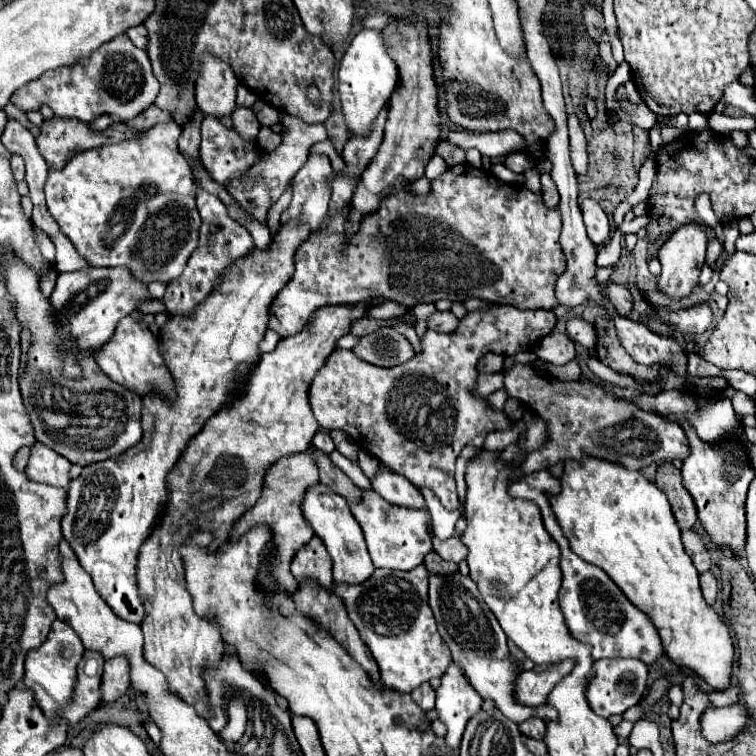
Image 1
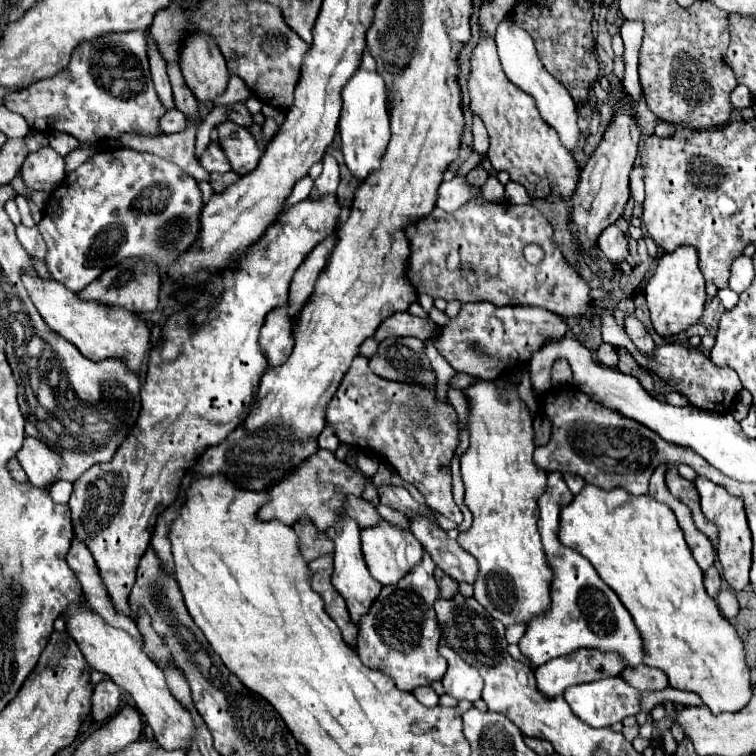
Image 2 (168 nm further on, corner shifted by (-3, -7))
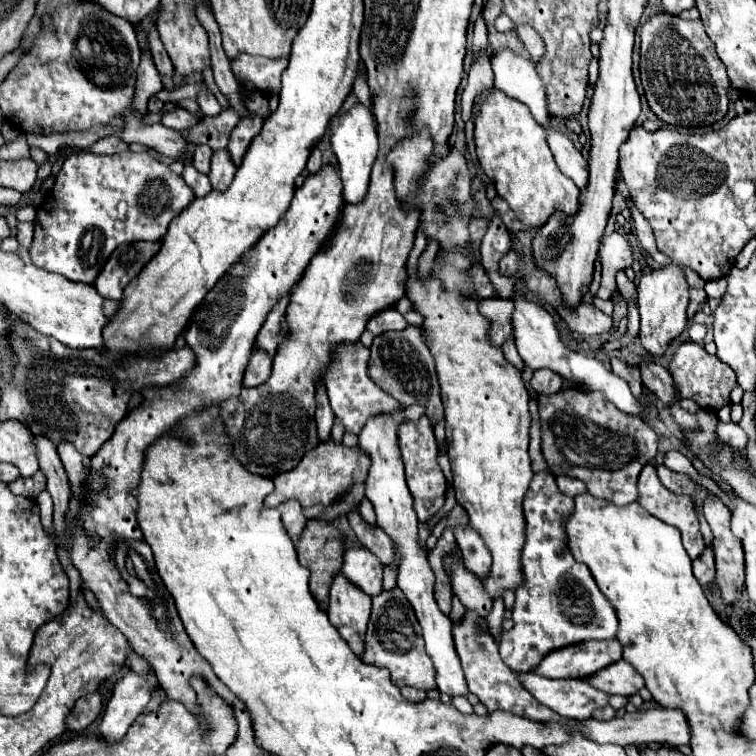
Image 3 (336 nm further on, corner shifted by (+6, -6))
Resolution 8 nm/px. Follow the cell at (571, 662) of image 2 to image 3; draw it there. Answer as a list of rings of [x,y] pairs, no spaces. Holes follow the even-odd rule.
[[[617,639],[583,641],[549,653],[533,673],[547,679],[585,679],[619,659],[621,645]]]

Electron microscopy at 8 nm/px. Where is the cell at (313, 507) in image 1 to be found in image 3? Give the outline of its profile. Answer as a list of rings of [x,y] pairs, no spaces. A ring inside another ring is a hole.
[[[341,571],[335,573],[331,583],[331,601],[329,601],[329,621],[337,627],[339,635],[347,641],[353,653],[363,653],[365,629],[371,613],[371,597],[365,591],[359,591]]]

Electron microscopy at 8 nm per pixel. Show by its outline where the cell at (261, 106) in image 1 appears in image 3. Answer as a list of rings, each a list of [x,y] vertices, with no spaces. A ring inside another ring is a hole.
[[[201,91],[199,97],[197,97],[197,103],[199,103],[201,111],[203,111],[205,115],[209,115],[209,117],[219,115],[219,111],[223,109],[211,91]]]

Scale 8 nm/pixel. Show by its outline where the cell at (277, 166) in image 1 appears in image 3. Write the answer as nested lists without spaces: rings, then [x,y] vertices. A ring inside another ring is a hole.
[[[189,163],[189,165],[185,165],[183,179],[185,179],[185,183],[195,191],[195,195],[197,195],[197,197],[203,197],[203,195],[207,195],[207,193],[213,189],[213,187],[211,187],[211,183],[209,183],[209,177],[207,177],[207,175],[203,175],[201,171],[197,171],[191,163]]]

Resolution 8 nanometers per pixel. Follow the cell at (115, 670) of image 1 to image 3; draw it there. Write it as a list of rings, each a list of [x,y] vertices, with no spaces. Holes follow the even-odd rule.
[[[99,691],[85,695],[75,703],[73,713],[67,717],[67,727],[71,731],[83,731],[101,715],[101,711],[103,711],[103,701]]]

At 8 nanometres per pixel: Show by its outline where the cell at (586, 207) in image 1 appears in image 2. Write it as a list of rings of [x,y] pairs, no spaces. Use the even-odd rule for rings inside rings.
[[[608,226],[600,238],[598,238],[598,248],[602,250],[602,254],[612,262],[612,264],[620,264],[626,260],[628,256],[628,236],[618,228],[618,226]]]

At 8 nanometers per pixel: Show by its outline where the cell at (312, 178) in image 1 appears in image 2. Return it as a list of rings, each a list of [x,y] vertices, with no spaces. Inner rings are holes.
[[[330,154],[324,156],[322,164],[324,164],[324,170],[314,180],[314,190],[310,192],[310,198],[320,198],[320,196],[326,196],[326,194],[336,194],[336,186],[340,182],[338,164],[336,164],[334,156],[330,156]]]

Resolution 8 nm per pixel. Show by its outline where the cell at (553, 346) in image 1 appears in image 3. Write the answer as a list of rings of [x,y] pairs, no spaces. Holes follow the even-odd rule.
[[[539,369],[533,373],[533,379],[531,379],[531,389],[539,395],[551,395],[551,393],[557,393],[563,385],[563,377],[561,375],[555,375],[553,371],[547,371],[547,369]]]

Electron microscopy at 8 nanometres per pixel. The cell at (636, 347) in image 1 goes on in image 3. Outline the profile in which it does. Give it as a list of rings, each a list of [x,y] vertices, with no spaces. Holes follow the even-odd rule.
[[[685,341],[675,351],[671,359],[671,377],[675,383],[675,389],[679,391],[681,399],[695,401],[705,411],[719,411],[721,407],[729,405],[729,393],[735,387],[735,373],[729,365],[719,361],[715,355],[709,355],[703,345]]]

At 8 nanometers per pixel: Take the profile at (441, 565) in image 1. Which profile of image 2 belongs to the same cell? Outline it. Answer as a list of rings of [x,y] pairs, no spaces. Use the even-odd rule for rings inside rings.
[[[440,568],[434,570],[434,578],[438,582],[438,588],[440,588],[440,596],[442,598],[450,600],[450,598],[454,598],[458,594],[458,582],[452,580],[448,574],[444,574]]]

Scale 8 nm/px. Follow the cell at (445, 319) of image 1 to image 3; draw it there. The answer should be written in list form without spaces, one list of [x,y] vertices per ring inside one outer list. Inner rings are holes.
[[[387,309],[387,311],[381,311],[369,319],[367,331],[371,331],[373,335],[381,335],[387,331],[403,331],[407,325],[409,323],[397,309]]]

